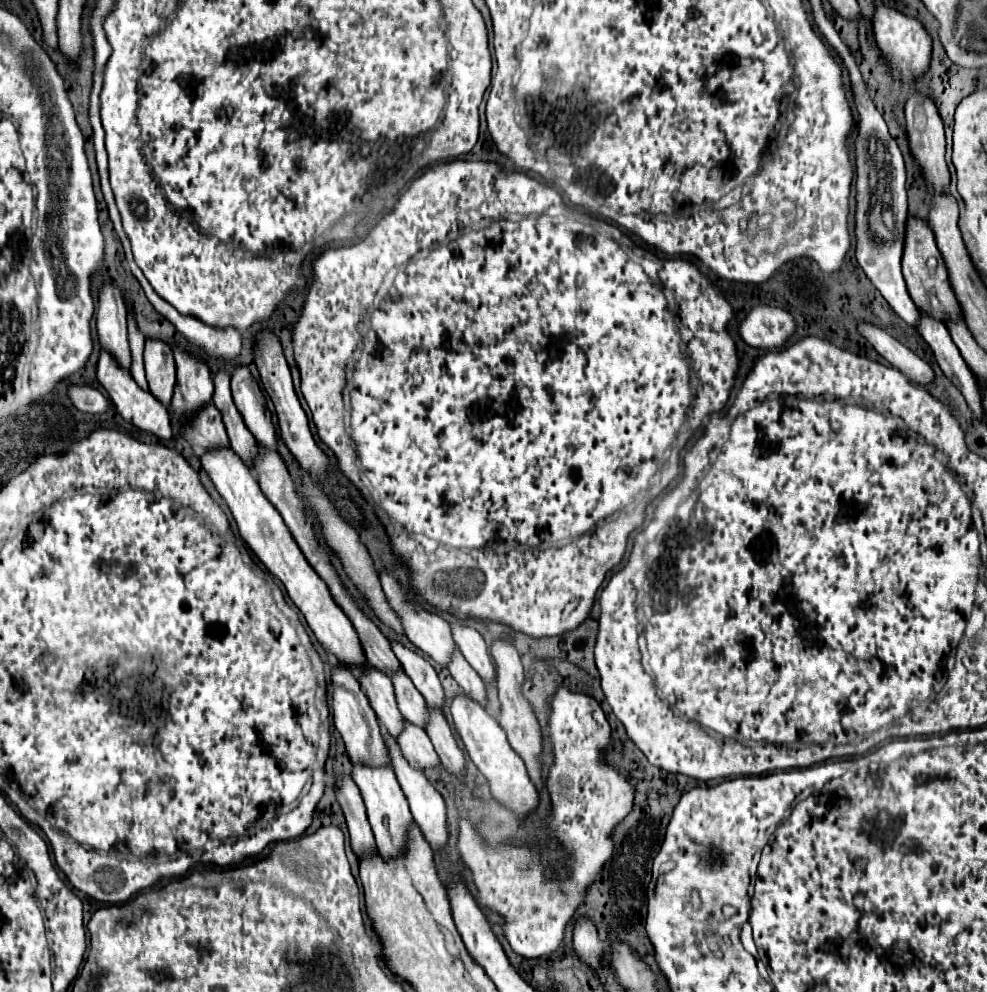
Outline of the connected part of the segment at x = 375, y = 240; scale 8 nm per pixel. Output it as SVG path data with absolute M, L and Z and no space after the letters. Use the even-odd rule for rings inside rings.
M452 161L452 163L444 163L444 165L436 165L436 167L430 167L430 169L428 169L428 171L426 171L426 173L424 173L424 175L422 175L422 177L418 177L418 179L416 179L416 181L414 181L414 183L412 183L412 185L410 185L410 189L408 189L408 191L406 191L406 193L404 193L404 195L402 195L402 197L400 197L400 199L398 199L398 203L396 203L396 205L394 205L394 211L392 211L392 213L390 213L390 215L386 215L386 217L384 217L384 219L382 219L382 221L380 221L380 223L378 223L378 225L376 225L376 227L374 227L374 229L372 229L372 231L370 231L370 233L368 233L368 235L366 235L366 237L364 237L364 239L362 239L362 241L358 241L358 243L356 243L356 245L348 245L348 247L340 247L340 249L328 249L328 251L326 251L326 253L322 253L322 255L320 255L320 257L318 257L318 259L316 259L316 261L314 261L314 265L312 265L312 267L314 267L314 283L312 283L312 287L310 287L310 291L308 291L308 297L306 297L306 305L304 305L304 311L302 311L302 317L300 317L300 321L298 321L298 323L296 323L296 327L294 327L294 329L296 329L296 333L294 333L294 339L296 339L296 341L294 341L294 357L296 357L296 363L298 363L298 369L300 369L300 377L302 377L302 395L304 395L304 399L306 399L306 403L308 403L308 407L310 407L310 411L312 411L312 419L314 419L314 425L316 425L316 429L318 429L318 435L320 435L320 439L322 439L322 441L324 441L324 443L326 443L326 445L328 445L328 447L330 447L330 449L332 449L332 451L334 451L334 453L336 453L336 457L338 457L338 465L340 465L340 469L342 469L342 473L344 473L344 475L346 475L346 477L348 477L348 479L350 479L350 481L352 481L352 483L354 483L354 486L355 486L355 487L356 487L356 488L357 488L357 489L360 489L360 491L362 491L362 493L364 493L364 495L366 495L366 500L367 500L367 502L368 502L368 503L370 503L370 504L371 504L371 505L372 505L372 506L373 506L373 507L374 507L374 509L375 509L375 511L376 511L376 513L377 513L377 515L378 515L378 517L379 517L379 518L380 518L380 520L381 520L381 522L382 522L382 524L383 524L383 525L384 525L384 527L385 527L385 529L386 529L386 532L387 532L387 534L388 534L388 536L389 536L389 537L390 537L390 539L391 539L391 544L392 544L392 548L393 548L393 551L394 551L394 553L395 553L395 555L396 555L396 556L397 556L397 558L398 558L398 560L399 560L399 561L400 561L400 562L401 562L401 563L402 563L402 564L404 564L404 565L406 565L406 566L407 566L407 567L410 567L410 568L409 568L409 570L410 570L410 577L411 577L411 580L412 580L412 582L413 582L413 583L411 583L411 584L409 584L409 585L408 585L408 589L410 589L410 590L417 590L417 591L411 591L411 592L412 592L412 593L413 593L413 597L414 597L414 598L415 598L415 599L416 599L416 600L417 600L417 599L418 599L418 598L417 598L417 597L418 597L418 596L421 596L421 597L423 597L423 598L425 598L425 600L426 600L426 601L427 601L427 602L428 602L428 603L429 603L429 604L430 604L430 605L432 605L432 606L434 606L434 608L435 608L435 609L439 609L439 610L442 610L442 611L450 611L450 613L452 613L452 616L453 616L453 617L455 617L455 618L456 618L456 619L464 619L464 615L465 615L465 618L478 618L478 619L490 619L490 621L500 621L500 623L504 623L504 625L510 625L510 627L512 627L512 629L516 629L516 631L522 631L522 633L526 633L526 635L530 635L530 637L552 637L552 635L562 635L562 633L564 633L564 631L570 631L570 629L574 629L574 627L578 627L578 625L580 625L580 623L582 623L582 621L584 621L584 619L586 619L586 617L588 617L588 615L590 615L590 609L592 609L592 603L594 603L594 597L596 597L596 591L598 591L598 587L600 587L600 585L602 585L602 581L604 581L604 577L606 577L606 573L608 573L608 571L610 571L610 569L612 569L612 567L616 567L616 565L618 565L618 563L620 563L620 561L622 561L622 555L624 555L624 549L626 549L626 539L628 539L628 535L630 535L630 533L632 533L632 532L633 532L633 531L634 531L634 530L635 530L635 529L636 529L636 528L638 528L638 527L639 527L639 526L641 526L641 524L642 524L642 523L643 523L643 522L644 522L644 519L645 519L645 516L646 516L646 507L647 507L647 506L648 506L648 504L649 504L649 503L650 503L650 502L651 502L651 501L652 501L652 499L653 499L653 497L655 497L655 495L658 495L658 494L659 494L659 492L662 492L662 491L663 491L663 490L664 490L664 488L665 488L665 487L667 487L667 486L668 486L668 483L669 483L669 482L673 482L673 481L674 481L674 480L675 480L675 479L676 479L676 478L677 478L677 477L678 477L678 476L679 476L679 475L680 475L680 474L681 474L681 473L683 473L683 469L682 469L682 468L681 468L681 467L679 467L679 466L681 466L681 465L682 465L682 463L681 463L681 454L680 454L680 453L681 453L681 447L682 447L682 449L684 449L684 448L685 448L685 446L686 446L686 444L687 444L687 442L688 442L688 440L689 440L689 439L690 439L690 438L691 438L691 437L692 437L692 436L693 436L693 434L694 434L694 432L695 432L695 431L696 431L696 427L700 427L700 426L701 426L701 424L703 424L703 422L704 422L704 421L705 421L705 419L706 419L706 418L708 418L708 417L709 417L709 416L710 416L710 413L714 413L714 411L721 411L721 410L723 410L723 408L724 408L724 403L726 403L726 401L728 401L728 395L730 395L730 389L732 389L732 385L734 385L734 373L736 373L736 369L738 369L738 357L736 357L736 347L734 347L734 341L732 341L732 337L730 337L730 335L728 335L728 331L726 331L726 325L728 325L728 321L730 321L730 319L732 319L732 317L734 317L734 313L732 313L732 307L730 307L730 305L728 305L728 301L726 301L726 299L724 299L724 297L722 297L722 295L720 295L720 291L718 291L718 289L716 289L716 287L712 287L712 283L710 283L710 281L708 281L708 279L706 279L706 277L704 277L704 275L700 275L700 271L698 271L698 269L696 269L696 267L694 267L694 265L692 265L692 263L690 263L690 261L686 261L686 259L668 259L668 261L662 261L662 269L660 269L660 273L658 273L658 277L660 277L660 283L662 283L662 285L664 285L664 289L670 289L670 291L672 291L672 295L674 295L674 299L676 299L676 303L678 303L678 315L680 315L680 321L682 321L682 325L684 325L684 327L688 327L688 329L690 329L690 331L692 331L692 333L694 333L694 339L692 339L692 341L690 341L690 343L688 343L688 351L686 351L686 353L688 353L688 355L690 355L690 367L692 367L692 375L690 375L690 371L688 371L688 365L686 365L686 363L684 363L684 357L682 357L682 353L680 353L680 349L678 349L678 343L680 343L680 337L678 337L678 329L676 329L676 325L674 325L674 321L672 321L672 315L670 315L670 311L668 311L668 301L666 301L666 297L664 297L664 295L662 295L662 291L660 291L660 289L658 289L658 287L656 287L656 285L652 285L652 283L650 283L650 279L648 279L648 277L646 277L646 273L644 273L644 271L642 271L642 267L640 267L640 265L638 265L638 263L634 263L634 261L630 261L630 259L628 259L628 255L626 255L626 253L624 253L624 250L626 250L626 251L627 251L627 252L629 252L629 251L630 251L630 250L631 250L631 249L632 249L632 248L633 248L633 247L634 247L634 242L633 242L633 241L632 241L632 239L631 239L631 237L630 237L630 236L629 236L629 235L628 235L628 234L624 234L624 233L622 233L622 231L621 231L621 230L620 230L620 229L619 229L619 228L618 228L618 227L616 227L616 226L614 226L614 225L612 225L612 224L609 224L609 223L607 223L607 222L605 222L605 221L603 221L603 220L598 220L598 219L595 219L595 218L592 218L592 217L590 217L590 216L588 216L588 215L586 215L586 214L584 214L584 213L582 213L582 212L580 212L580 211L578 211L578 210L576 210L576 209L575 209L575 208L574 208L574 205L571 205L571 204L569 204L569 203L568 203L568 202L565 202L565 201L564 201L564 198L563 198L563 196L562 196L562 194L560 194L560 193L559 193L559 191L558 191L558 190L557 190L557 185L554 185L554 183L548 183L548 182L547 182L547 181L546 181L546 180L545 180L545 179L542 179L542 177L540 177L540 175L538 175L538 173L534 173L534 171L527 171L527 172L526 172L526 171L522 171L522 170L518 170L518 169L516 169L516 168L515 168L515 167L514 167L514 170L515 170L515 171L519 171L519 172L523 172L523 173L508 173L508 171L504 171L504 169L503 169L503 168L505 168L505 167L503 167L503 166L502 166L502 168L501 168L501 169L500 169L500 167L498 167L498 165L496 165L496 163L482 163L482 161L474 161L474 163L472 163L472 161ZM464 227L468 227L468 229L470 229L470 233L462 233L462 231L464 231ZM422 251L426 251L426 253L428 253L428 255L426 255L426 257L418 257L418 259L416 259L416 255L420 255L420 253L422 253ZM394 267L404 267L404 271L406 271L406 277L408 277L408 281L406 281L406 285L402 285L402 287L400 287L400 289L398 289L398 283L396 283L396 285L394 285L394 287L396 287L396 291L394 291L394 295L390 295L390 297L388 297L388 299L386 299L386 303L380 303L380 307L378 307L378 309L374 309L374 297L376 297L376 293L378 293L378 289L380 289L380 285L382 285L382 281L384 281L384 277L386 277L386 275L388 275L388 273L390 273L390 271L392 271L392 269L394 269ZM360 329L362 329L362 331L368 331L368 333L366 333L366 337L364 337L364 353L362 353L362 359L360 359L360 361L358 361L358 363L356 363L356 364L355 364L355 367L354 367L354 369L352 369L352 371L351 371L351 373L348 373L348 363L350 363L350 359L352 359L352 355L354 355L354 351L356 351L356 347L358 347L358 345L360 345L360 343L362 343L362 331L360 331ZM694 375L696 375L696 377L698 377L698 389L694 389L694 401L692 401L692 391L690 391L690 381L692 381L692 379L694 379ZM435 575L436 575L436 579L438 579L438 583L440 583L440 585L448 585L448 594L445 594L445 593L444 593L444 592L443 592L443 591L442 591L442 589L440 589L440 588L437 588L437 587L436 587L436 584L435 584L435 580L434 580L434 577L435 577Z

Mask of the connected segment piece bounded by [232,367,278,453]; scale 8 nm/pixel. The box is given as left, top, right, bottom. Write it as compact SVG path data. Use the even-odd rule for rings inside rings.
M246 367L236 369L236 377L232 377L232 397L256 441L262 447L278 453L276 431L270 421L270 411L266 411L266 399Z

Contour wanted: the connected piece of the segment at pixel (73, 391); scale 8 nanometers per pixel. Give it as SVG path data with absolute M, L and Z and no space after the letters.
M74 385L68 389L68 395L74 403L76 409L84 411L84 413L92 413L92 415L100 415L110 411L110 401L108 397L104 397L98 389L88 387L88 385Z

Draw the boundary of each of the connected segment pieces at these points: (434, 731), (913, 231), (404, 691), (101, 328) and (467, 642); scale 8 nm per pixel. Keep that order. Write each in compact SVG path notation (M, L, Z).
M428 707L426 733L428 733L440 761L444 763L444 767L454 775L462 775L464 773L464 753L462 753L462 749L458 749L458 745L452 737L452 729L446 723L440 709Z
M908 217L906 223L906 239L904 239L904 253L902 253L902 273L908 285L908 291L918 305L932 317L944 321L944 317L962 317L960 309L956 309L956 297L952 297L952 289L948 285L948 275L944 269L944 261L940 261L940 251L936 249L934 233L930 225L920 217Z
M398 669L390 675L394 691L396 691L396 701L398 701L398 709L404 715L404 719L412 721L414 725L424 727L424 709L426 709L426 701L424 697L418 693L418 689L414 687L414 683L410 681L410 677L404 673L404 669Z
M114 285L100 287L96 325L102 347L114 357L114 361L126 373L130 373L132 355L128 345L128 321L126 321L126 307L118 287Z
M454 621L450 623L450 629L452 629L452 637L454 637L458 649L462 651L466 661L474 667L474 671L484 681L492 681L496 673L494 673L492 657L488 653L488 645L484 643L482 635L474 627L466 627L466 625L454 623Z

